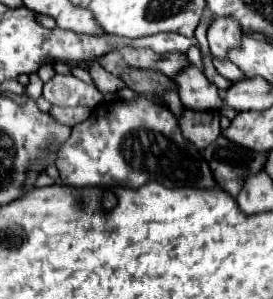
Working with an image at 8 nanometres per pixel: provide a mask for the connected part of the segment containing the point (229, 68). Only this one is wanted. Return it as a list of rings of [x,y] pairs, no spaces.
[[[211,55],[211,60],[213,61],[217,71],[219,71],[219,74],[228,80],[236,82],[241,80],[243,77],[243,72],[228,59],[223,59],[223,61],[221,61]]]

